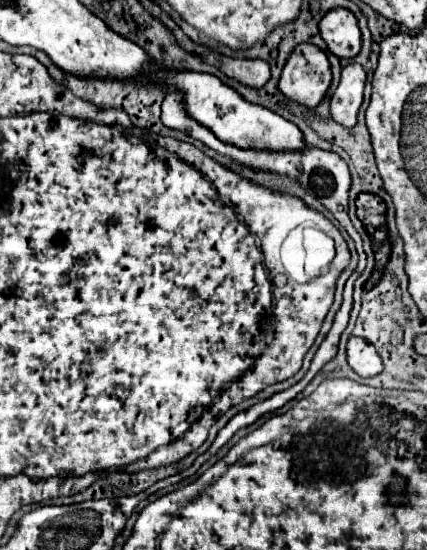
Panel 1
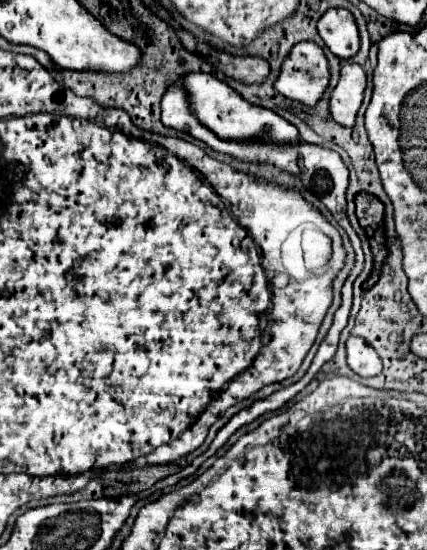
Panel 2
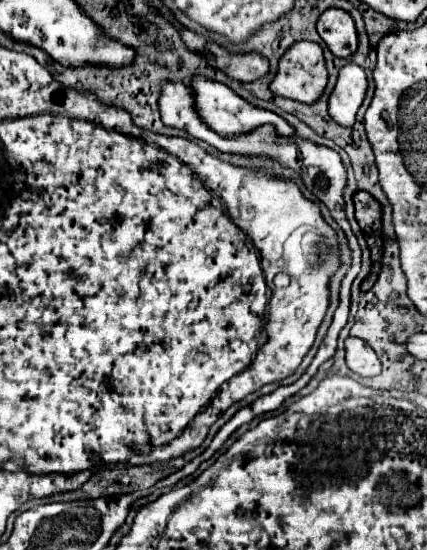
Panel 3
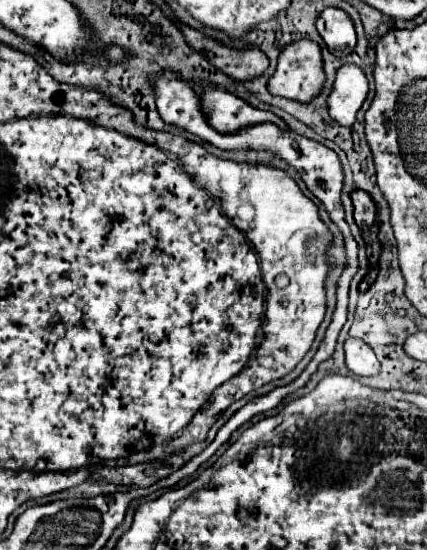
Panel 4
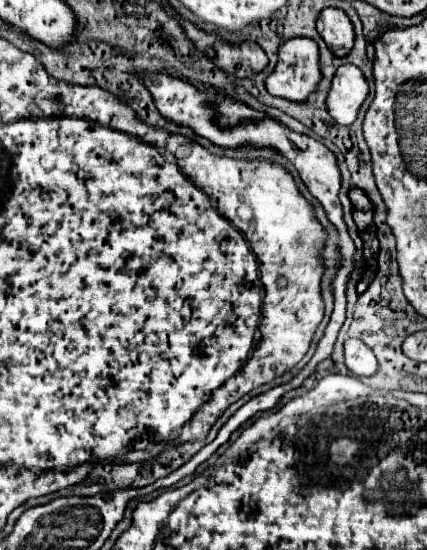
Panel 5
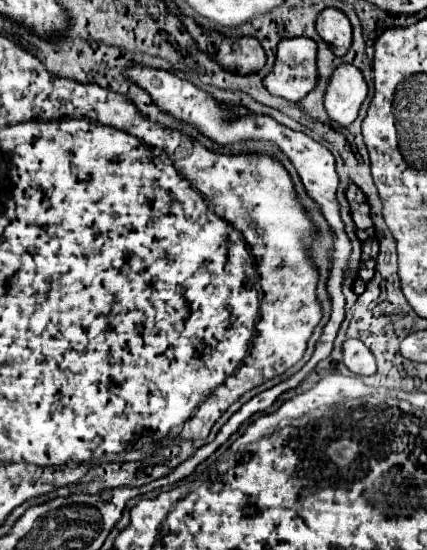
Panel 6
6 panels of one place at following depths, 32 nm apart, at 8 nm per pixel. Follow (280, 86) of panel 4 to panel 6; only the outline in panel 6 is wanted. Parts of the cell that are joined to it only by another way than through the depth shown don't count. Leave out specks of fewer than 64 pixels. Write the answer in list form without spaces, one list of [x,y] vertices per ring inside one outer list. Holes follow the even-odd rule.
[[[284,38],[278,44],[276,64],[264,78],[272,96],[300,102],[316,86],[316,42],[310,38]]]

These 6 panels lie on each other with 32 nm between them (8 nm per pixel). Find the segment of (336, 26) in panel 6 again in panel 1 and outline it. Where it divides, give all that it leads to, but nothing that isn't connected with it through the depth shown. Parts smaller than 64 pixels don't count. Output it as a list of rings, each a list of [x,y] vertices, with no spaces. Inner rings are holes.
[[[334,8],[320,20],[320,36],[338,58],[354,58],[360,52],[360,30],[356,16],[346,8]]]

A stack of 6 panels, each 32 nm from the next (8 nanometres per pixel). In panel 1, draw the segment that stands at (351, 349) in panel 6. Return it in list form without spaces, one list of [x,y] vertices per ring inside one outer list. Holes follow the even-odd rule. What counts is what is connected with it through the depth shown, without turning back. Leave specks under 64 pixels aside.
[[[350,336],[348,340],[348,364],[356,374],[364,378],[382,372],[382,360],[376,348],[368,344],[364,338],[356,338],[356,336]]]

